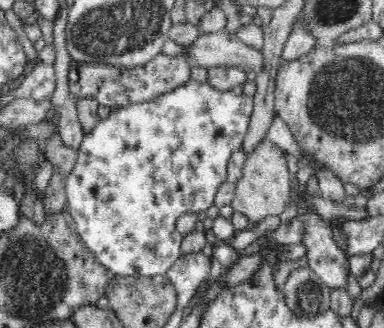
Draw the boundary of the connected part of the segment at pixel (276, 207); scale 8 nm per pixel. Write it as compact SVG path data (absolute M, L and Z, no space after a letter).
M266 136L251 154L247 154L242 177L235 184L235 198L231 206L235 211L247 216L250 225L258 223L267 216L280 216L290 202L292 179L287 169L286 156L287 153L271 143Z

